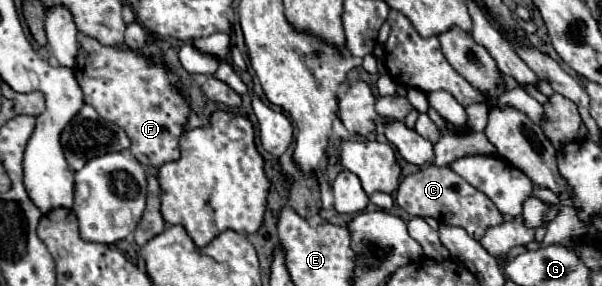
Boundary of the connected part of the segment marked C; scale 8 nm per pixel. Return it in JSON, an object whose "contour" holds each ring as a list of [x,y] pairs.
{"contour":[[[432,163],[420,167],[416,173],[406,175],[402,179],[396,191],[396,203],[414,217],[434,217],[442,225],[458,225],[466,229],[466,233],[476,241],[482,239],[488,227],[500,225],[504,221],[496,205],[482,191],[476,191],[450,167],[438,167]]]}

